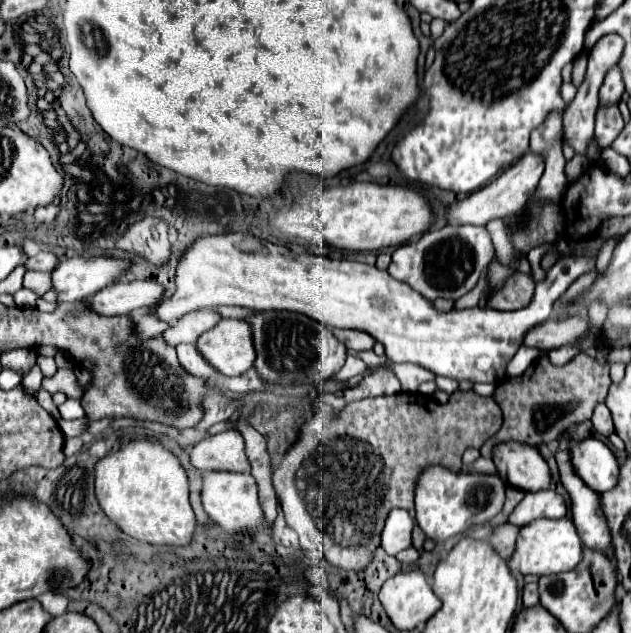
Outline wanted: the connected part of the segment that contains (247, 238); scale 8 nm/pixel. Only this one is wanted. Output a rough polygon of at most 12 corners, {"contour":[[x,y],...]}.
{"contour":[[197,239],[173,323],[221,305],[357,329],[387,359],[495,383],[595,255],[559,257],[527,307],[439,311],[375,265]]}

